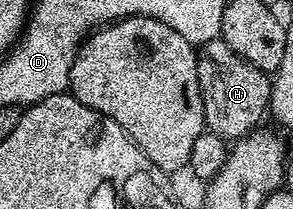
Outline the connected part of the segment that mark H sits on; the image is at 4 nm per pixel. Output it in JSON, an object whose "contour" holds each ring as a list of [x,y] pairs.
{"contour":[[[220,39],[207,42],[197,49],[197,74],[208,132],[232,143],[262,124],[261,116],[266,116],[273,90],[270,74],[259,71],[259,67],[235,55],[235,51],[231,51],[231,47],[227,47],[227,43]]]}

